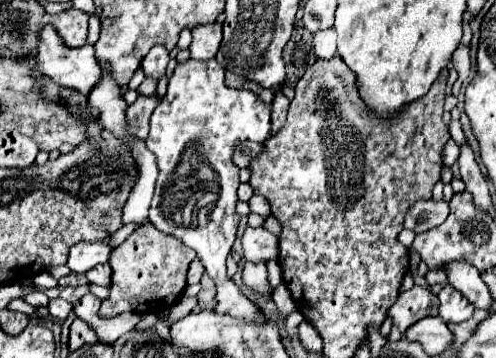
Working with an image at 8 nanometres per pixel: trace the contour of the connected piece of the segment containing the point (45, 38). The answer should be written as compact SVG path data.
M45 27L39 35L41 43L39 43L39 55L37 55L37 69L47 75L49 79L53 79L59 87L77 91L81 95L89 95L91 89L99 83L103 69L99 67L99 63L95 61L95 51L91 45L83 45L79 49L69 49L61 43L61 37L57 35L57 31L53 31L51 27Z

